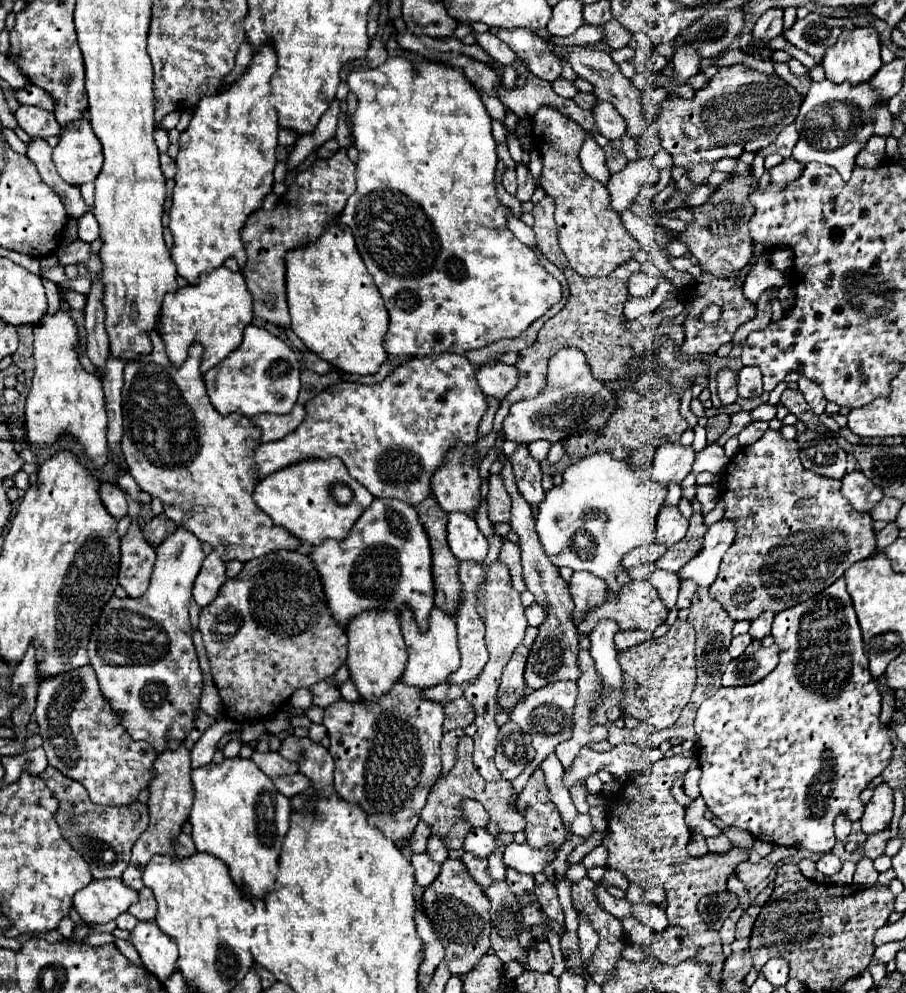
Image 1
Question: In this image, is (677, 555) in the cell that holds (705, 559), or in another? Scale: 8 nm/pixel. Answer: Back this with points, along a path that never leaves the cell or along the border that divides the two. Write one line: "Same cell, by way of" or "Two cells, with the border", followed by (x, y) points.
Two cells, with the border (677, 573), (680, 571), (680, 568), (684, 567), (684, 564), (687, 564), (692, 559), (692, 556), (695, 556), (700, 551), (707, 528)

